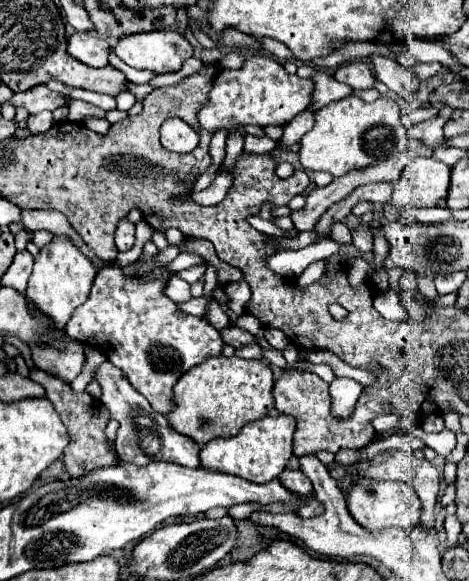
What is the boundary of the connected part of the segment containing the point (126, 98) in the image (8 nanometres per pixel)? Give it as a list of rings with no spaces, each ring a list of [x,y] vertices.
[[[121,92],[116,97],[117,109],[127,112],[135,103],[135,97],[130,92]]]

